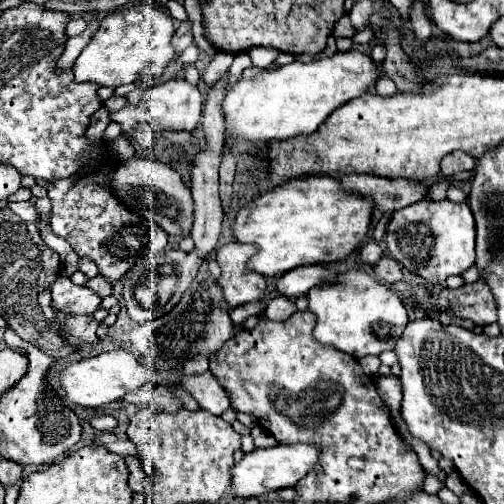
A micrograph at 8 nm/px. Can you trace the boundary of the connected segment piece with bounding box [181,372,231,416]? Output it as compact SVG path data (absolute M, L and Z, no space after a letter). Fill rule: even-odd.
M205 372L203 376L195 376L195 378L183 376L181 378L181 386L197 398L197 402L199 402L199 406L203 410L209 410L215 416L221 416L231 406L225 390L213 378L211 372Z

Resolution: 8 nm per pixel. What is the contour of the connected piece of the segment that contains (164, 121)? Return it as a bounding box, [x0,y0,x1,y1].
[111,78,205,132]

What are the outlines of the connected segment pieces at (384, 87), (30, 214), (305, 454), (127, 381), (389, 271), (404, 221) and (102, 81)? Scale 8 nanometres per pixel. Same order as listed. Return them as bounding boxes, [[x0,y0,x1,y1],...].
[[375,72,397,96],[13,202,41,228],[231,444,319,498],[59,350,157,408],[373,256,403,284],[387,202,475,284],[73,4,177,88]]

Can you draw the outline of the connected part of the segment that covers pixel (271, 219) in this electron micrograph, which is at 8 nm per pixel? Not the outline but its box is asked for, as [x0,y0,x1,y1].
[233,174,373,276]

